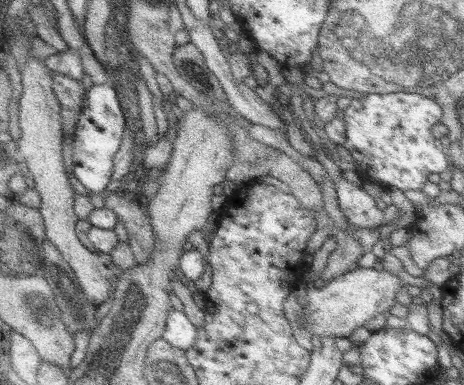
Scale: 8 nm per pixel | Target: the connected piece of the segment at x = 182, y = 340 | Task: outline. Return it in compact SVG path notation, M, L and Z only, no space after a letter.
M170 308L164 324L164 330L160 335L164 342L183 351L194 346L197 328L192 326L190 320L182 312Z

